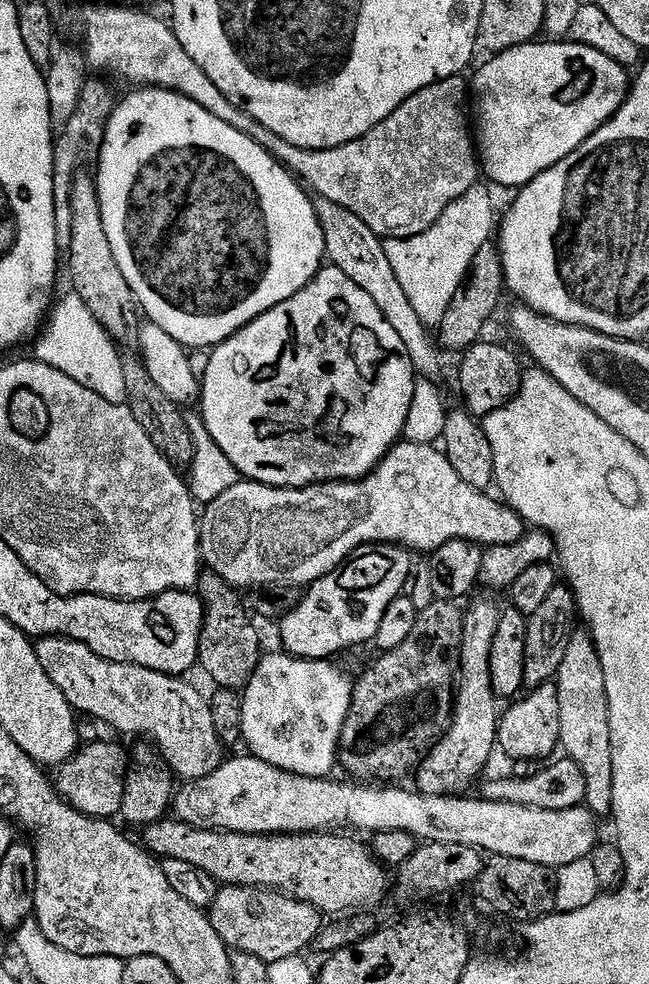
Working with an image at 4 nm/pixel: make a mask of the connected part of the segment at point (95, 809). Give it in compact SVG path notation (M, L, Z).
M88 742L76 755L59 769L60 777L55 777L57 792L84 816L93 816L96 820L108 820L115 817L122 806L124 787L130 771L130 756L124 753L120 744Z

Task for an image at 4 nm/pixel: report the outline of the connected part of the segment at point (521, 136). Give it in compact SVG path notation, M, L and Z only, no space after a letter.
M541 42L523 44L517 48L510 49L509 52L493 55L477 70L476 77L471 77L470 80L470 92L474 97L474 139L478 149L478 163L485 177L488 175L494 183L501 184L504 188L512 188L511 190L523 188L525 184L529 184L538 174L550 170L558 162L565 160L571 152L578 150L578 146L582 146L582 142L586 142L590 139L591 136L624 105L630 91L629 69L623 68L620 64L614 62L614 60L605 55L604 52L599 52L590 46L577 44L575 42L540 43Z

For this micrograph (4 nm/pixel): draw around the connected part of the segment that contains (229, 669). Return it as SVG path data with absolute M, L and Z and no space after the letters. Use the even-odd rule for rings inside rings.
M205 571L200 577L198 595L204 603L199 667L204 667L205 674L216 683L217 689L243 690L262 659L260 632L252 625L253 617L250 612L248 617L240 601L241 593L210 571Z

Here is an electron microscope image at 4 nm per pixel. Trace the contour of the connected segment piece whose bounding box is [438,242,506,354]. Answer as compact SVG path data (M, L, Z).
M489 242L474 254L474 262L471 262L468 275L464 284L454 294L453 301L446 310L446 314L440 325L438 325L438 340L443 347L450 352L465 353L475 344L480 343L481 331L484 325L492 317L497 315L496 307L500 299L506 296L506 285L504 283L504 267L500 257L500 249L495 243Z

